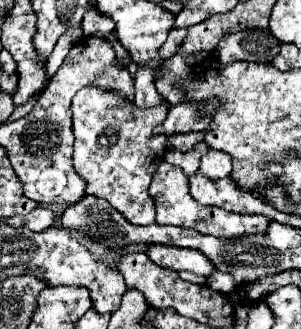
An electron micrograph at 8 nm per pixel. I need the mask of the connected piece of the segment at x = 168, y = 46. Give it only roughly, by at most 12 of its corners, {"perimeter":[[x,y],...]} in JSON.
{"perimeter":[[175,28],[169,32],[167,42],[159,48],[159,58],[171,58],[183,38],[187,28]]}

